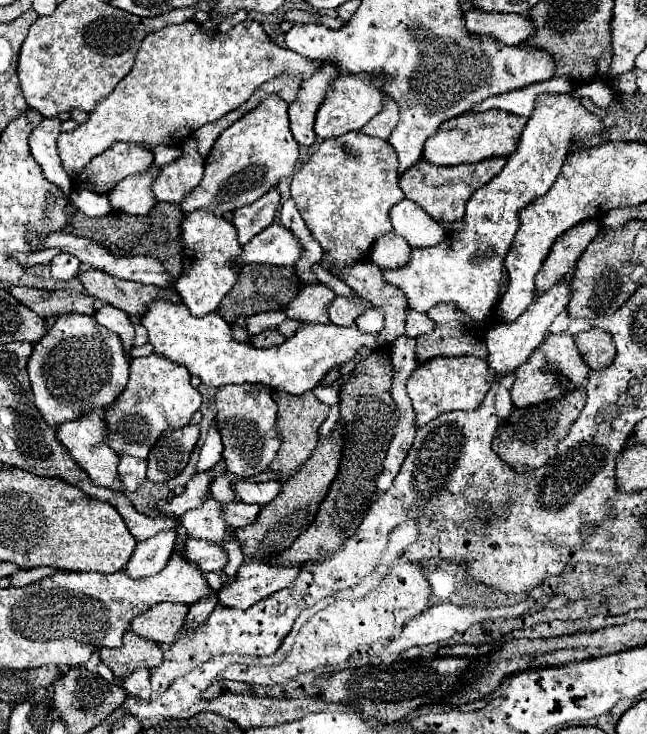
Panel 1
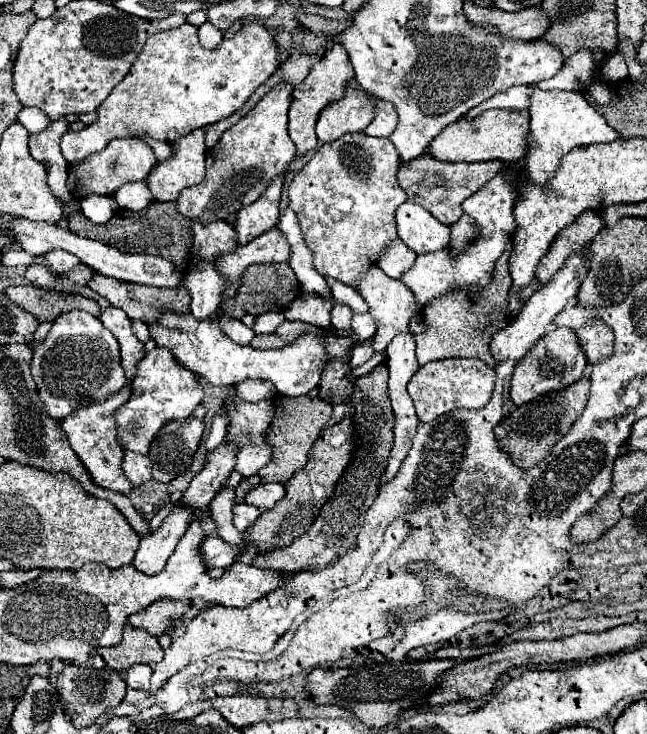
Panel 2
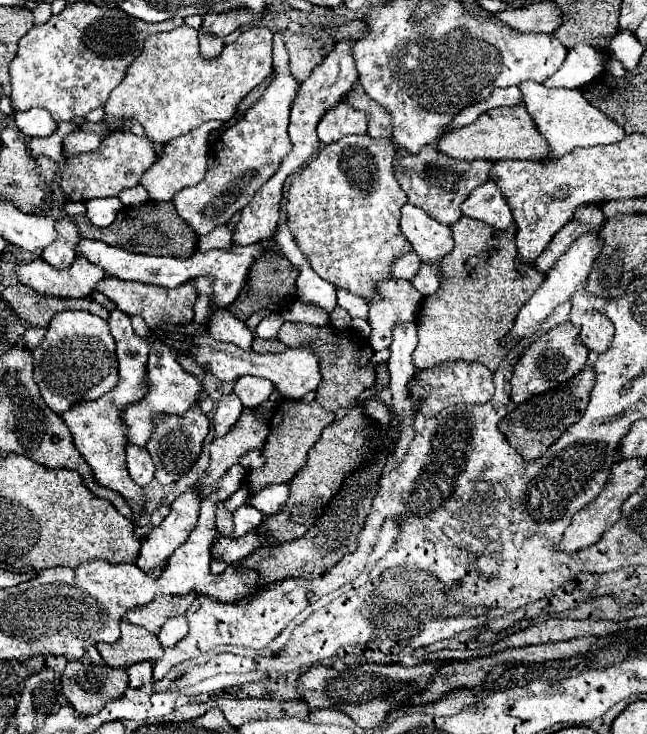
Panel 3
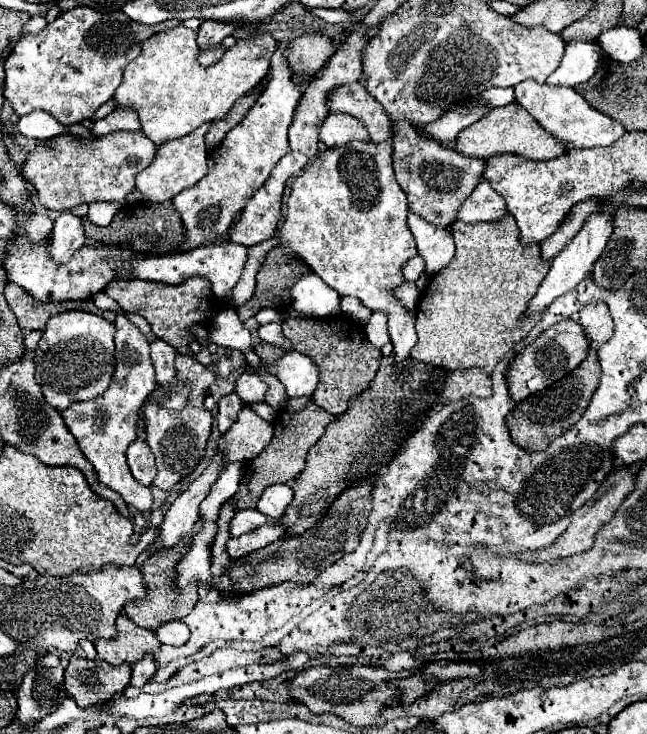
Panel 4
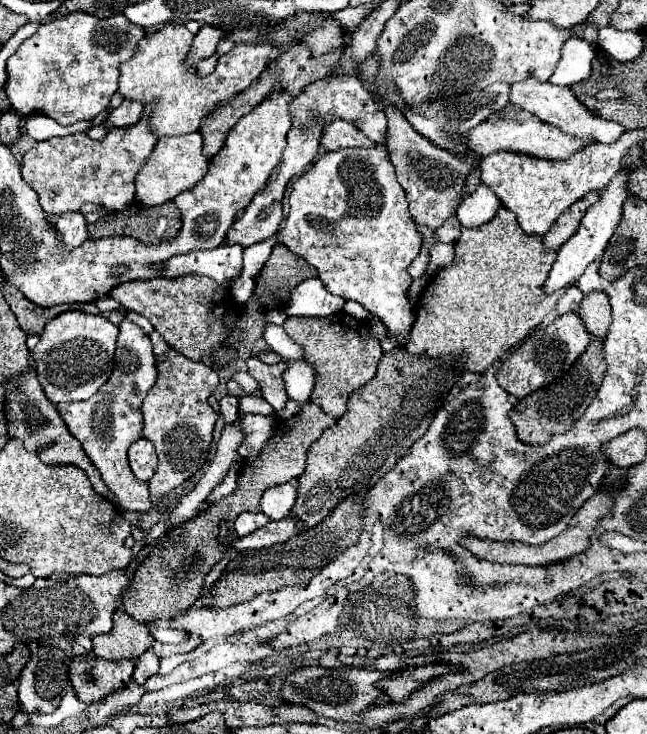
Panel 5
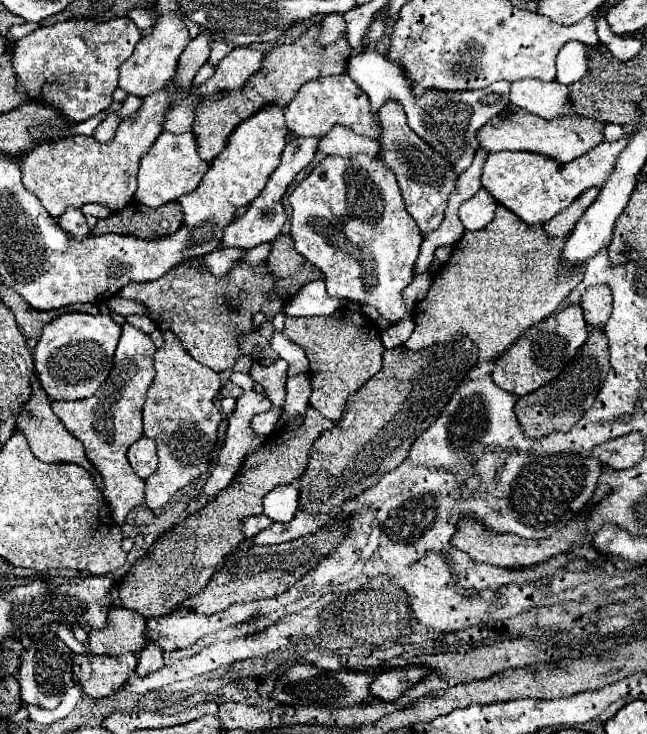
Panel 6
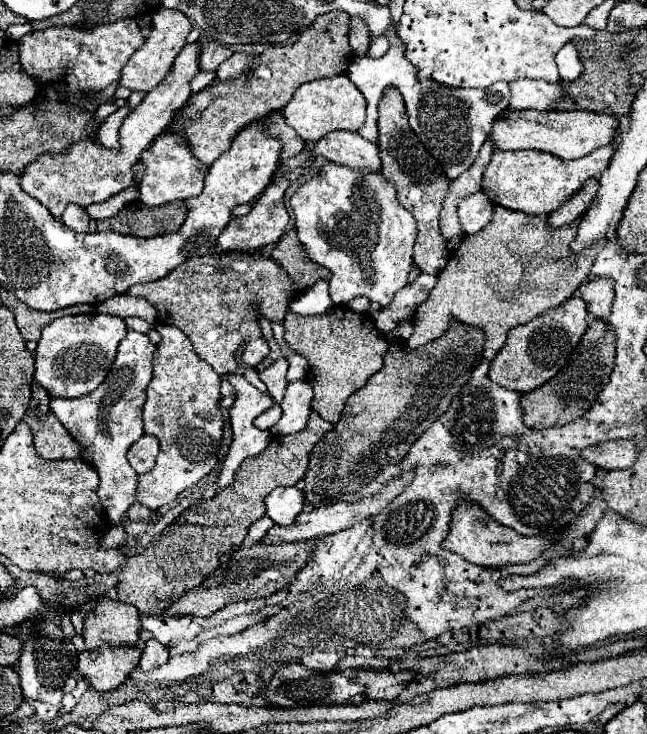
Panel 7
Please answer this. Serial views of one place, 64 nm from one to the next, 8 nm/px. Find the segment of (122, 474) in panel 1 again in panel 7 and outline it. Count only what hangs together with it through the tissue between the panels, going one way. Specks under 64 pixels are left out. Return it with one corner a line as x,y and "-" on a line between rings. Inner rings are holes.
142,436
138,442
134,442
128,450
128,462
138,474
146,474
154,468
156,464
156,454
160,446
154,436

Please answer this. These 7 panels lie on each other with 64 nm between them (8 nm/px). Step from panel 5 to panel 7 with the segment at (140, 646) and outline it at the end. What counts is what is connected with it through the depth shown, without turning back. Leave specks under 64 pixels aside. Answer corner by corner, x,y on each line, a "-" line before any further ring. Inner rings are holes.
100,598
94,614
84,618
84,642
88,650
96,650
102,644
108,646
136,646
140,642
138,610
118,600

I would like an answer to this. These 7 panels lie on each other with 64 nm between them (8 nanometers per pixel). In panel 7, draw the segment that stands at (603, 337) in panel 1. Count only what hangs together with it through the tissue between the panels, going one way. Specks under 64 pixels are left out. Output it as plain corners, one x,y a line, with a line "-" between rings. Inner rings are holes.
598,278
594,282
582,284
578,290
582,300
586,302
586,310
594,318
606,320
610,316
610,306
614,300
614,284
610,282
610,278

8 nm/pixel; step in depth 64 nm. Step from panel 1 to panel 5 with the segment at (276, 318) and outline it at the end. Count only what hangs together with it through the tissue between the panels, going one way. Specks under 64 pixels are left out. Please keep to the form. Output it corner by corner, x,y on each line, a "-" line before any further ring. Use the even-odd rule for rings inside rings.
266,324
264,328
264,340
266,344
282,354
284,360
294,360
294,358
302,358
302,348
298,344
292,342
290,336
284,334
284,328
282,326
276,326
276,324

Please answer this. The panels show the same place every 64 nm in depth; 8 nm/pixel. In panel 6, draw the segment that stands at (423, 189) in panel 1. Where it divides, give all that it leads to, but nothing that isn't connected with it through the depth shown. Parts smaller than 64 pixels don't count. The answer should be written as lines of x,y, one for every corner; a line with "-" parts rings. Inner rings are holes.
386,102
378,110
378,116
382,122
382,136
380,136
382,154
380,156
394,170
398,186
402,190
406,210
416,220
418,228
422,230
422,236
426,236
428,232
436,230
442,224
444,210
448,206
450,194
456,188
458,174
446,158
442,158
438,152
434,152
416,132
410,130
410,126
406,122
406,114
404,114
402,106
398,106
398,102

